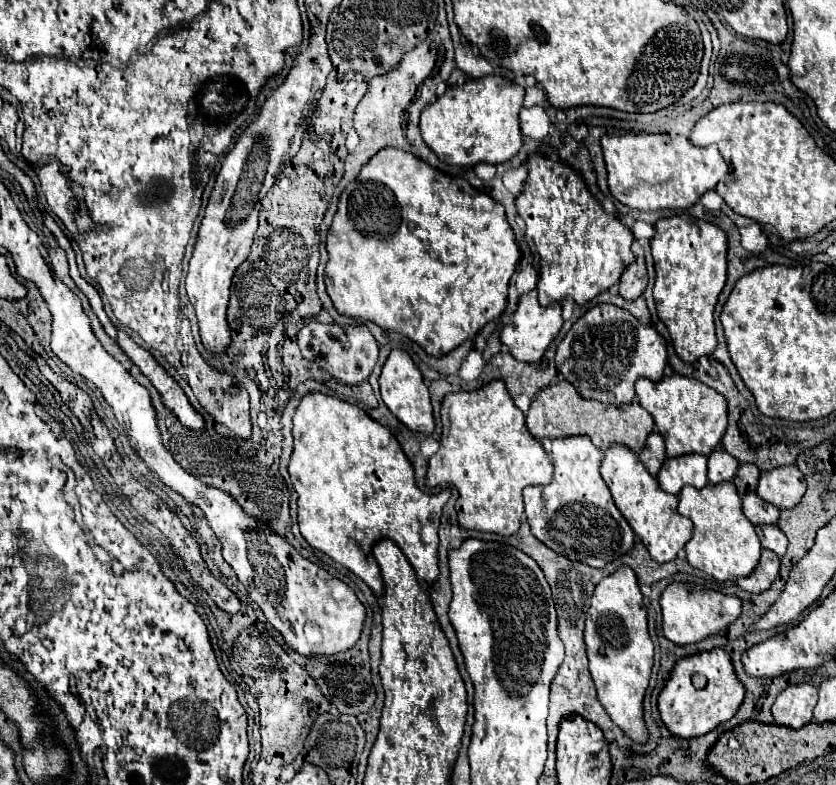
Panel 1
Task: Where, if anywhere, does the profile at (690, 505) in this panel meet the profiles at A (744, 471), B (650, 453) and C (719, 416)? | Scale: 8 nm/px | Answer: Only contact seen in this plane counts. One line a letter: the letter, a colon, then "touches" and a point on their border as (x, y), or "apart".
A: touches (736, 489)
B: apart
C: apart

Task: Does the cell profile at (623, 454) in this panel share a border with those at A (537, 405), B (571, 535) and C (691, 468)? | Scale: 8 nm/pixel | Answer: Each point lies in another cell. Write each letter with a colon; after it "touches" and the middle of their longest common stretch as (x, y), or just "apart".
A: touches (624, 445)
B: touches (614, 500)
C: touches (662, 488)

